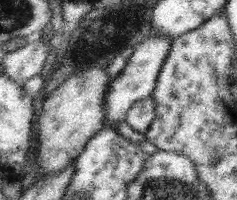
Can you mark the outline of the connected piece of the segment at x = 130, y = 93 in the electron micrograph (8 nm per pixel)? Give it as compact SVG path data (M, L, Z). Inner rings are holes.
M160 34L149 35L128 56L122 71L114 78L110 78L108 91L106 91L106 97L104 97L104 121L106 127L107 125L118 126L118 123L125 120L126 112L134 102L152 93L156 77L158 77L158 71L160 71L160 65L164 63L172 43L173 39L168 36L160 36Z

